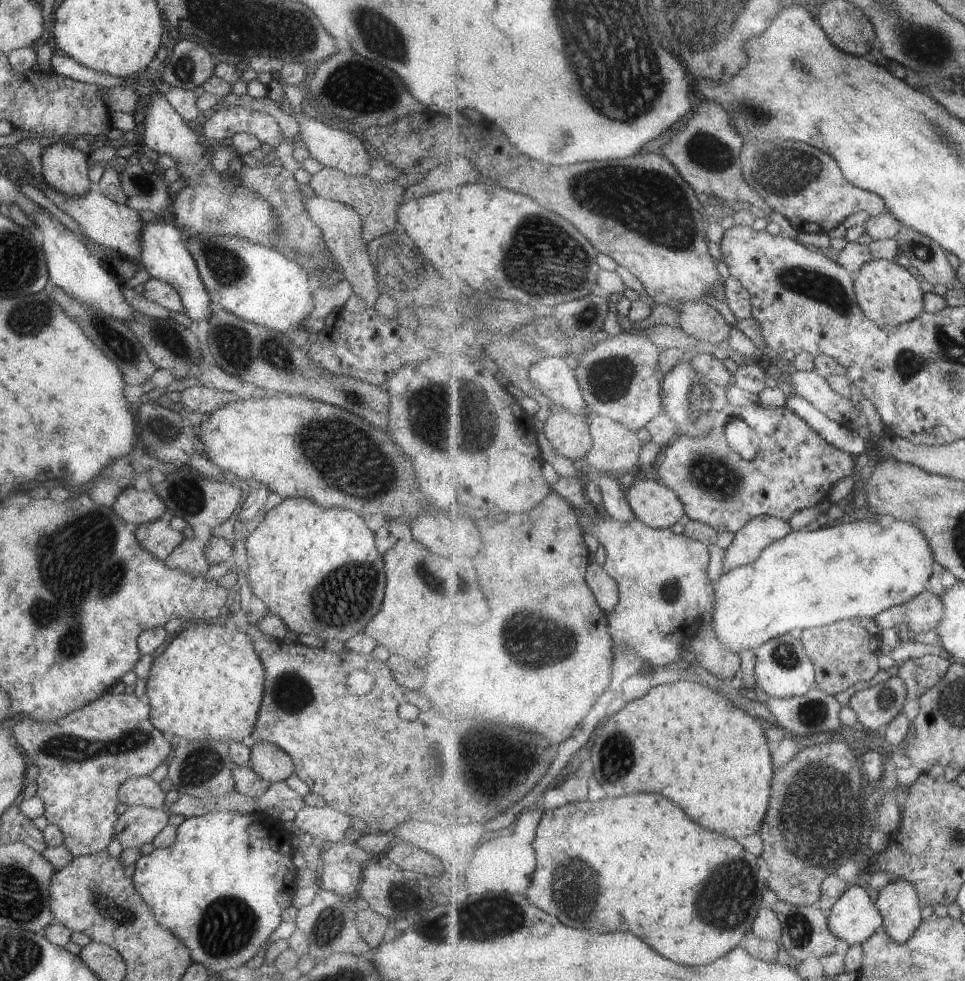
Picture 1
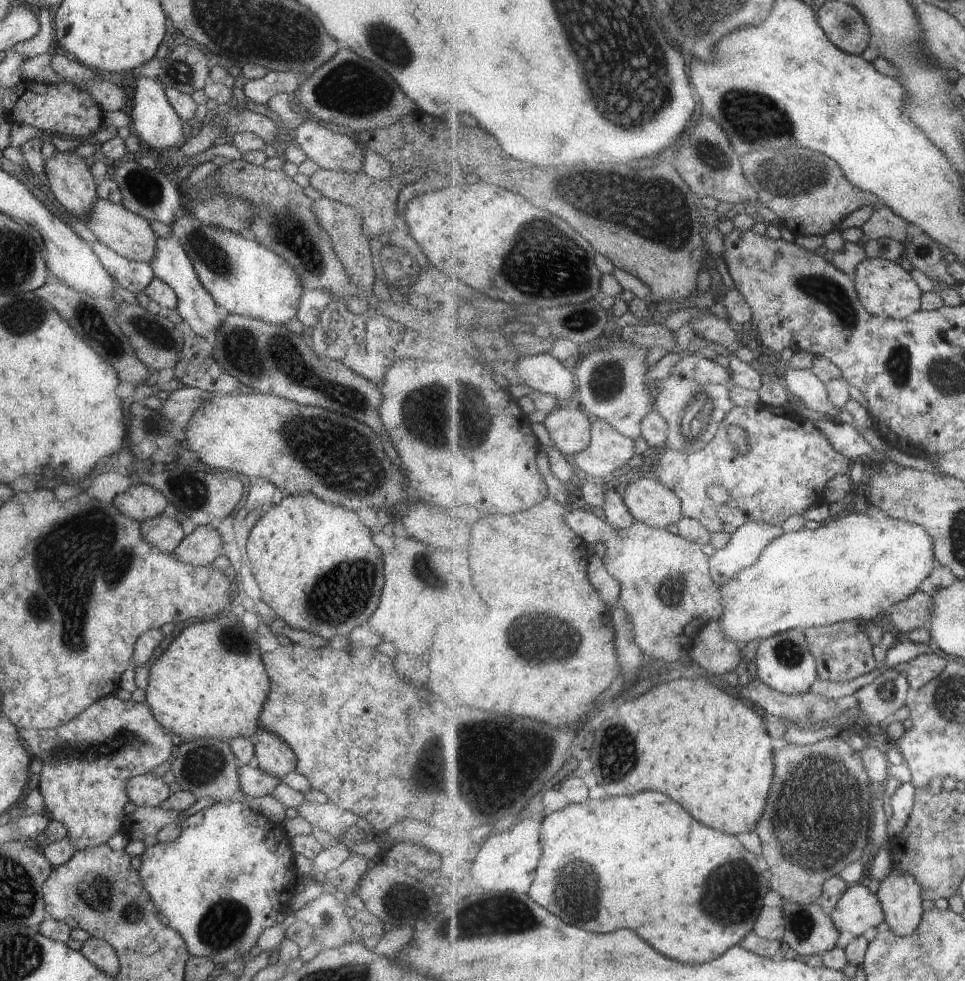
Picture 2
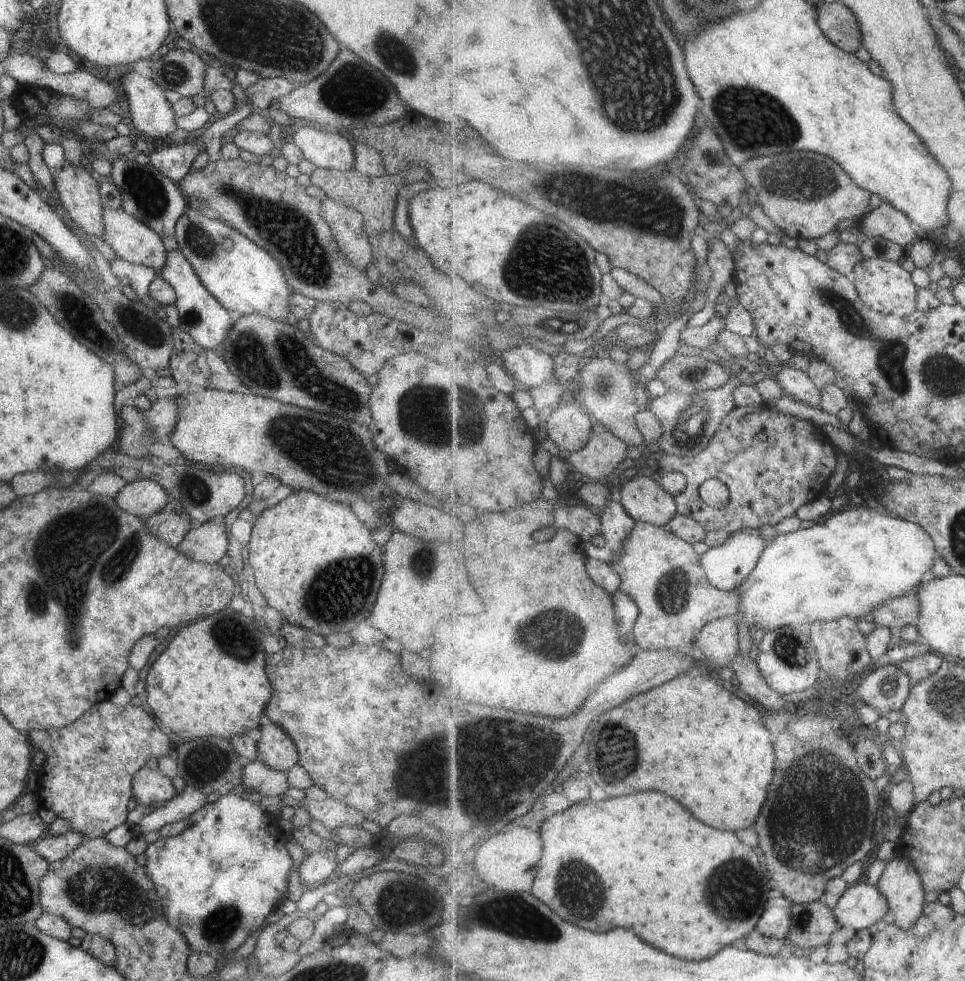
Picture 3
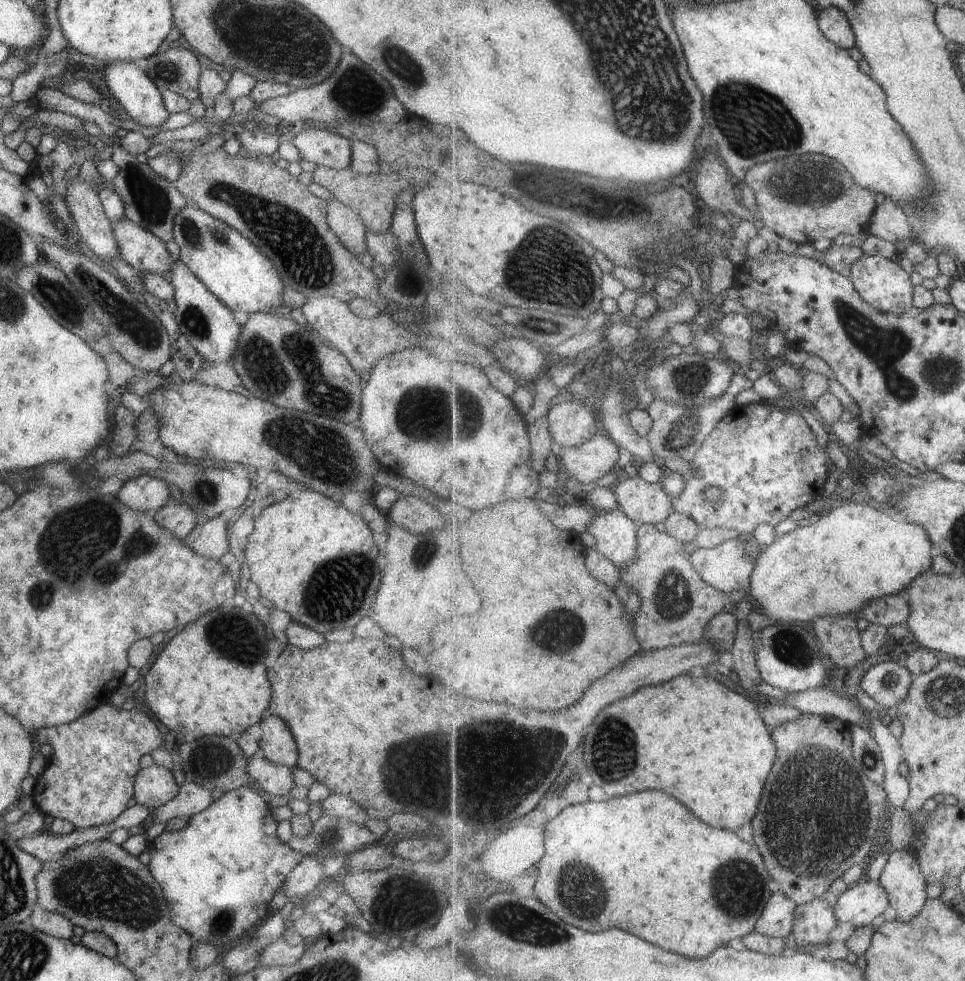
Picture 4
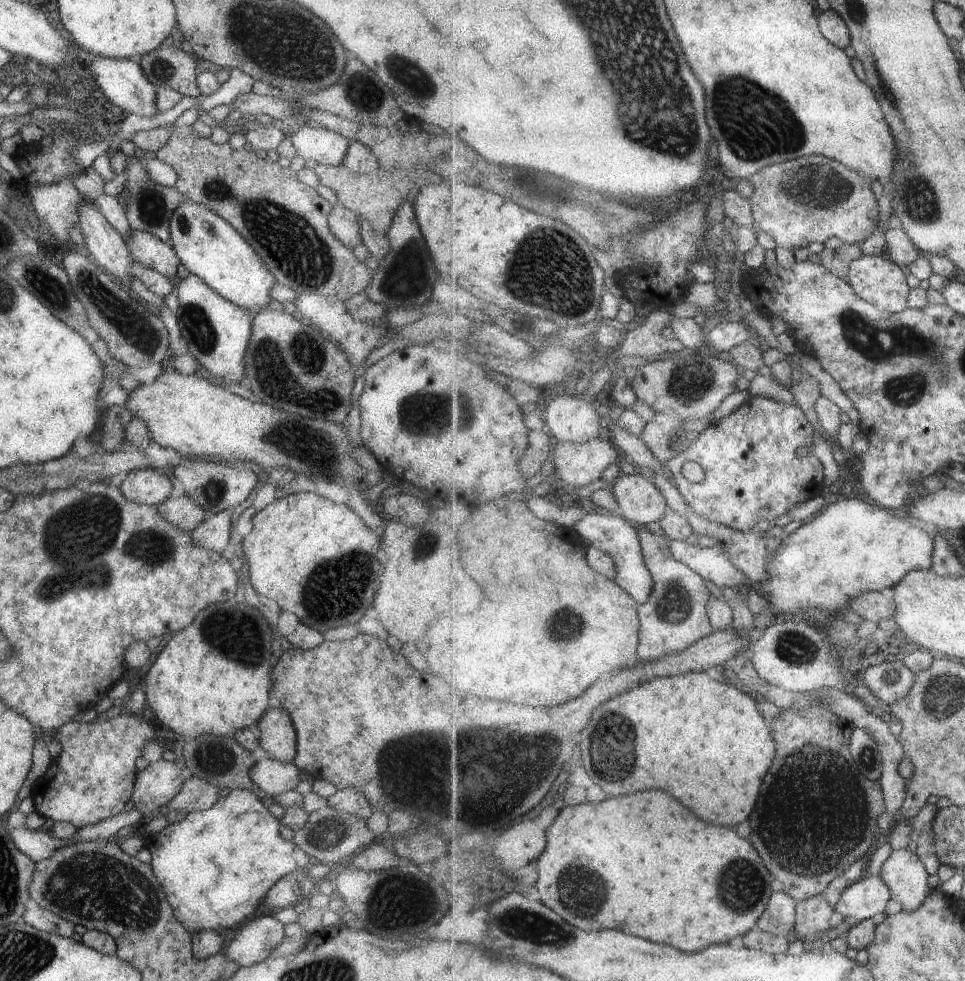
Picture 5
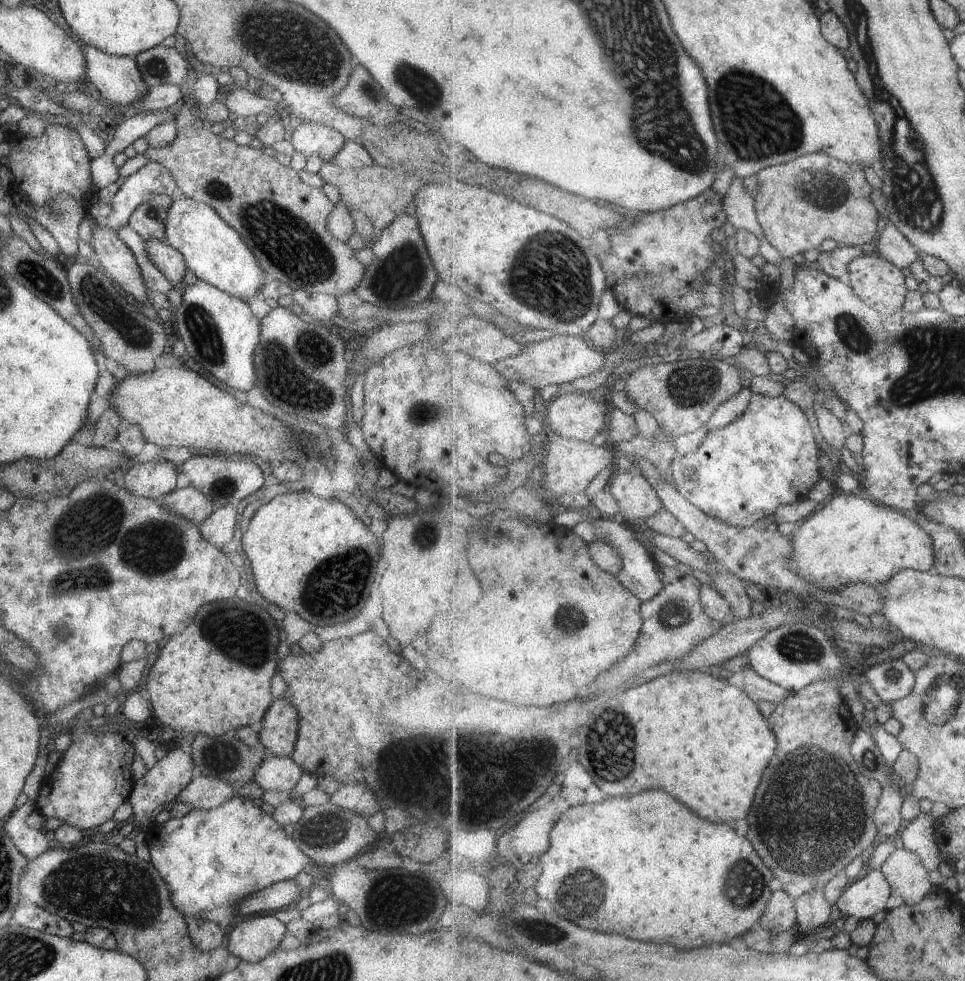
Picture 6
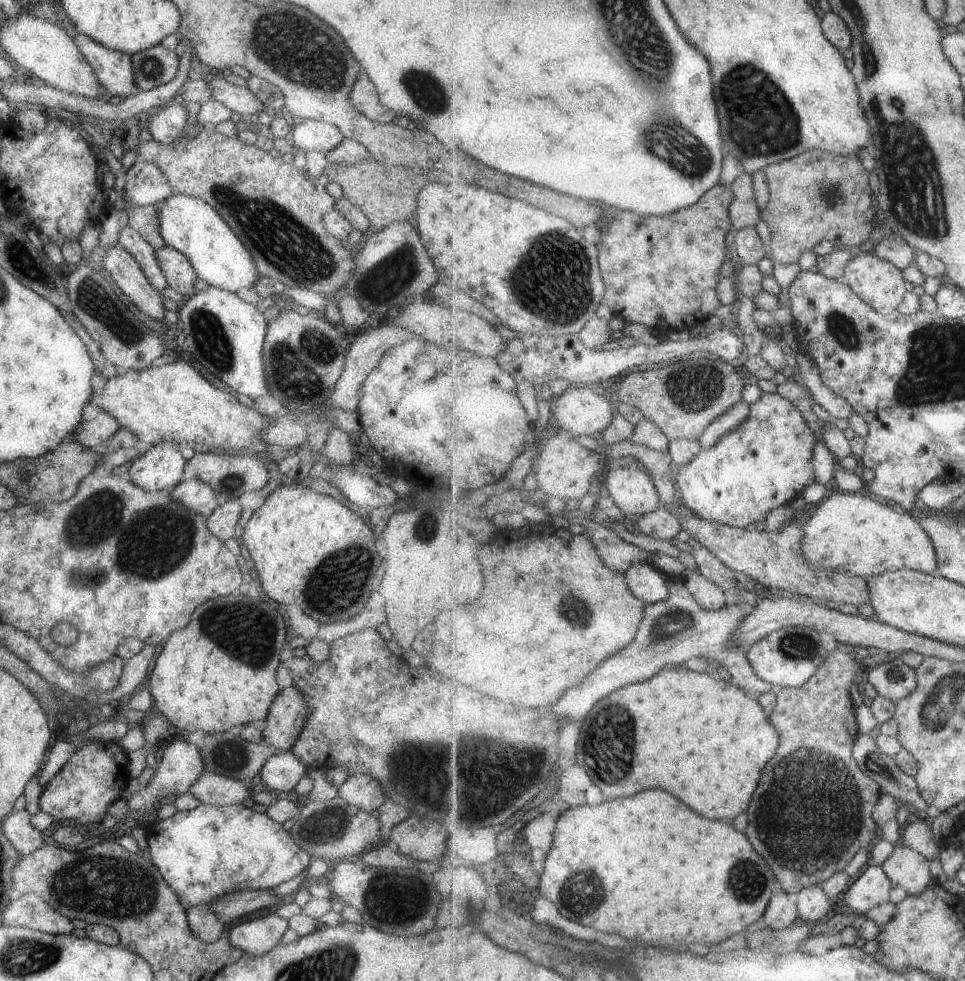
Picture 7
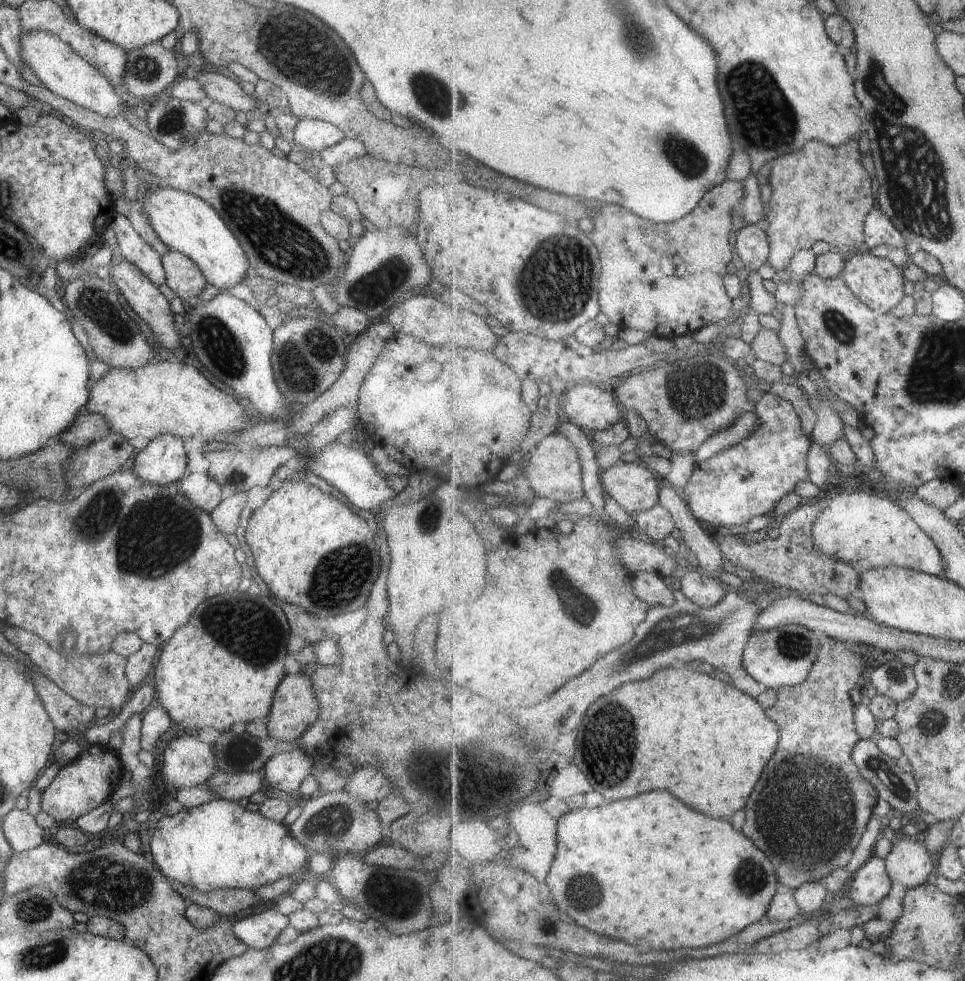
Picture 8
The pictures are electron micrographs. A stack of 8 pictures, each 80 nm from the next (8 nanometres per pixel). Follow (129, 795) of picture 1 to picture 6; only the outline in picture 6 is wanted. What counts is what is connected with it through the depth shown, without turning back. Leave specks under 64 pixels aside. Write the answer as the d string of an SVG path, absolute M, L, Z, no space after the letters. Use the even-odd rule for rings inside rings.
M183 748L171 750L161 759L157 759L153 766L146 770L140 778L133 781L132 789L126 800L132 808L131 820L136 820L143 832L146 832L154 824L153 821L147 821L147 819L156 810L155 808L157 806L168 807L195 774L191 754L183 751L186 750Z

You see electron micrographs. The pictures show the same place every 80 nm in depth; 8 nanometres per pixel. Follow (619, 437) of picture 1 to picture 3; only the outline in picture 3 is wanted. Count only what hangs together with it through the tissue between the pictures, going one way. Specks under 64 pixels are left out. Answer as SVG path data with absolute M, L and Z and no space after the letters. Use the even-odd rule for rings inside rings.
M595 423L589 442L566 457L572 470L579 471L591 482L607 483L609 475L625 460L629 445L605 425Z

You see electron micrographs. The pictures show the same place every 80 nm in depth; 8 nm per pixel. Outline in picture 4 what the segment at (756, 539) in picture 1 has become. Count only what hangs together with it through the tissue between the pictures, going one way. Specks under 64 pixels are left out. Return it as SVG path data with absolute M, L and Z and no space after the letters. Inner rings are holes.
M737 536L712 549L698 548L696 551L693 551L686 548L685 554L688 556L692 566L695 567L695 570L716 589L724 593L733 592L733 590L743 590L743 588L749 589L754 564L750 561L748 552L744 549L746 540L747 537Z

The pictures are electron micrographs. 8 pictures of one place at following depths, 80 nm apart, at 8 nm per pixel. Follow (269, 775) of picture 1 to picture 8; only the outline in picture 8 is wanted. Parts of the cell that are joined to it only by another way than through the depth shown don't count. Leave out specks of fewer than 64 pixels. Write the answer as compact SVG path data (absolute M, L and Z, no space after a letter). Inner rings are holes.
M301 671L282 677L276 686L268 715L266 729L268 736L281 743L295 741L303 731L316 719L318 703L312 695L310 680Z

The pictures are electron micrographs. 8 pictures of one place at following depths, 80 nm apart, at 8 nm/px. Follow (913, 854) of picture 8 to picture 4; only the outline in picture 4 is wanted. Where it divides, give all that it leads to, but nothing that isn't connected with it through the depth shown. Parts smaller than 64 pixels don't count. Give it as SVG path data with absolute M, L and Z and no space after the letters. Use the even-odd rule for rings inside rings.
M907 850L891 854L878 882L888 892L896 920L911 922L926 906L926 877L919 861Z

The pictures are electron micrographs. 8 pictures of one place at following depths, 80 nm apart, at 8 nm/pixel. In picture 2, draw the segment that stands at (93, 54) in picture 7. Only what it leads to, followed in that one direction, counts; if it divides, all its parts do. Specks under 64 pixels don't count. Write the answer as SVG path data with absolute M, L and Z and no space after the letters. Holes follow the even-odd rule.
M143 76L135 77L133 103L130 110L131 126L137 132L137 138L150 153L161 152L165 148L177 148L184 143L181 119L169 104L163 86L157 80Z

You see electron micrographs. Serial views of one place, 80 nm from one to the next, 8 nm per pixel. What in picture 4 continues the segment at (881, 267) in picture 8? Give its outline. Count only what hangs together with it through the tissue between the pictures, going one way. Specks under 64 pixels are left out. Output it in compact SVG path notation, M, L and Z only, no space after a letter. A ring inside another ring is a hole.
M864 255L852 266L850 278L862 299L881 312L901 316L914 307L915 287L911 284L909 273L907 274L894 260L889 260L884 256Z

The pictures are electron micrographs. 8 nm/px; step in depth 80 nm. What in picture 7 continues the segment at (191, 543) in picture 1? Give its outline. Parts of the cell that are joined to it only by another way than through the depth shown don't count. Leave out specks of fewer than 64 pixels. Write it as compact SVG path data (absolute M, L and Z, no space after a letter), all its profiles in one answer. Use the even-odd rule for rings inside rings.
M235 497L217 505L205 518L205 526L222 543L234 535L243 502Z

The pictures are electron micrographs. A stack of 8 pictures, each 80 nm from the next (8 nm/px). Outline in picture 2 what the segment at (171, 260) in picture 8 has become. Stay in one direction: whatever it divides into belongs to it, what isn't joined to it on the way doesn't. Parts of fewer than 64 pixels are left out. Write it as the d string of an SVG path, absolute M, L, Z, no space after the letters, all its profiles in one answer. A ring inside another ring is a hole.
M98 196L88 210L85 225L95 235L97 241L127 260L149 264L153 258L155 234L144 218L127 210L121 203L112 203Z

